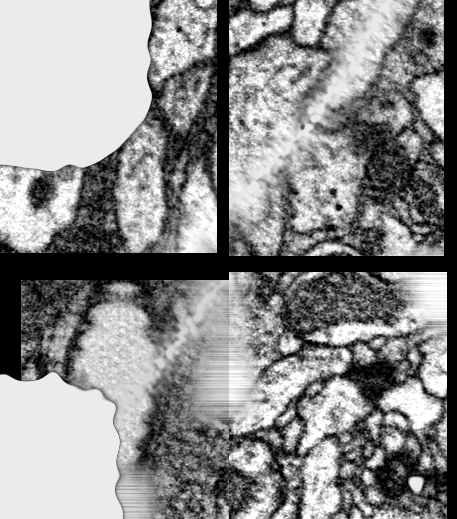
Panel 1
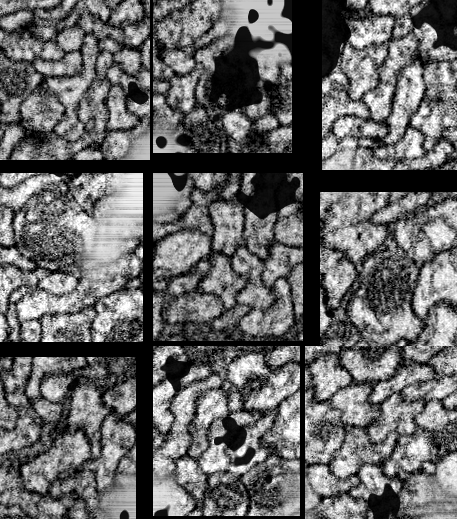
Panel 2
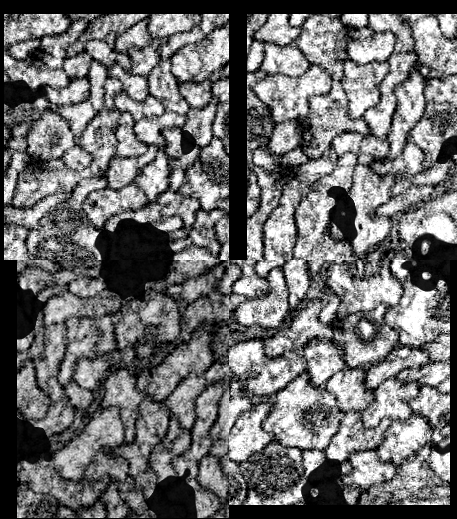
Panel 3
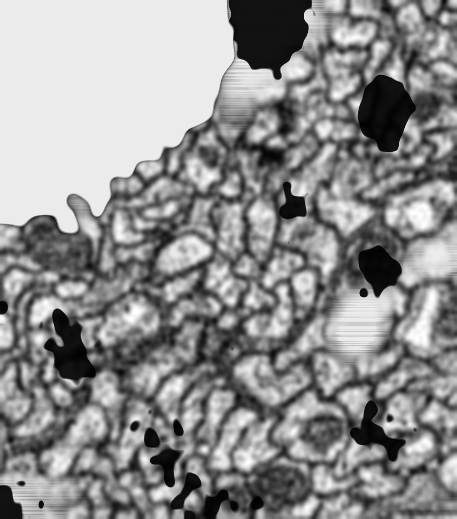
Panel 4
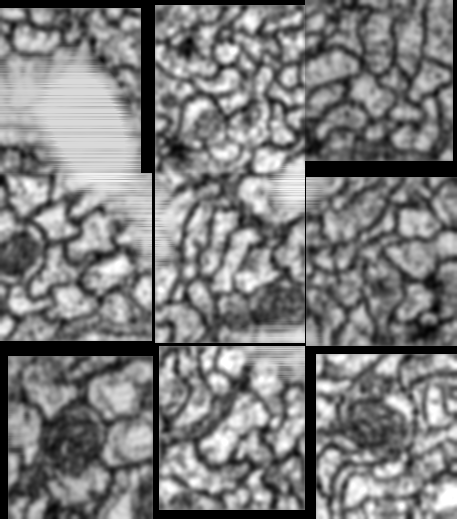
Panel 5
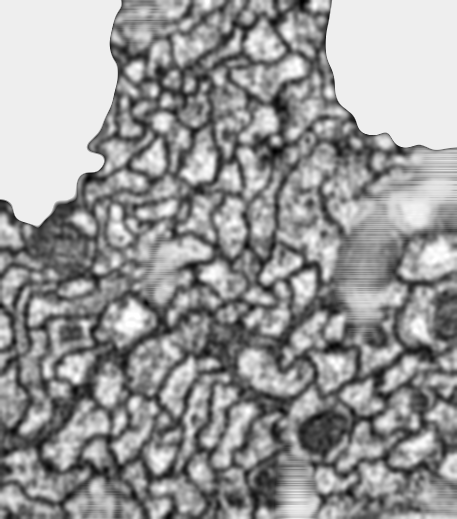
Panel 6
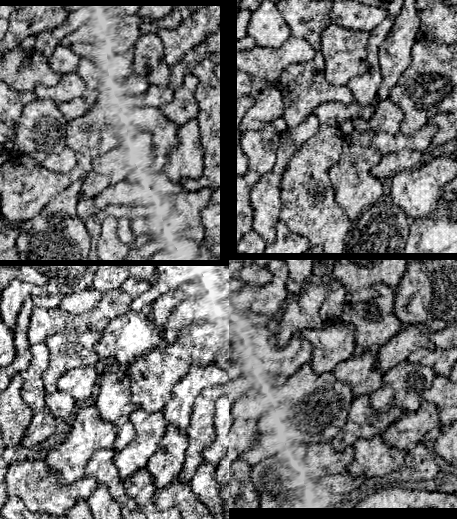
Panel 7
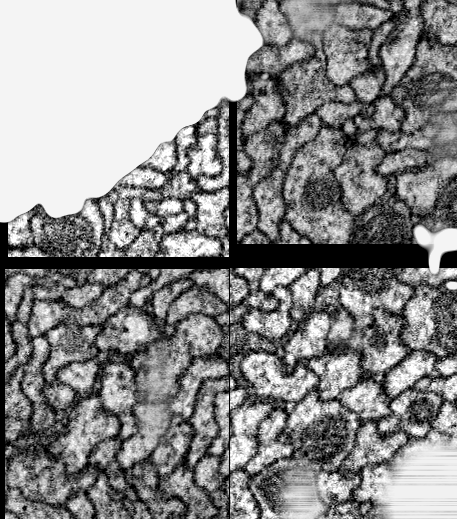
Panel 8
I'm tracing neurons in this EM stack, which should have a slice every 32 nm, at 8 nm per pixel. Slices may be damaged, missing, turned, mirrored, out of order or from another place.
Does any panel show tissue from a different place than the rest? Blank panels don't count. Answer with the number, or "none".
1

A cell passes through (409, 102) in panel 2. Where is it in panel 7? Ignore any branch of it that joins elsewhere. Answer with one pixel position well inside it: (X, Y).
(394, 55)

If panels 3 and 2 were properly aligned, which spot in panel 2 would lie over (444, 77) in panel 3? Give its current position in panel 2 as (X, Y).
(443, 59)

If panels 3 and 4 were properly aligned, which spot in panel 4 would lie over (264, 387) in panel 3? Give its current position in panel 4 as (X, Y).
(271, 401)

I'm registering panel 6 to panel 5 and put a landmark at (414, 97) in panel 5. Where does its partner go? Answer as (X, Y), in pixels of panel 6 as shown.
(267, 283)

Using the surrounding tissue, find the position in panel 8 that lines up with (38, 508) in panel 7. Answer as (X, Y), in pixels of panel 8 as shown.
(39, 502)

